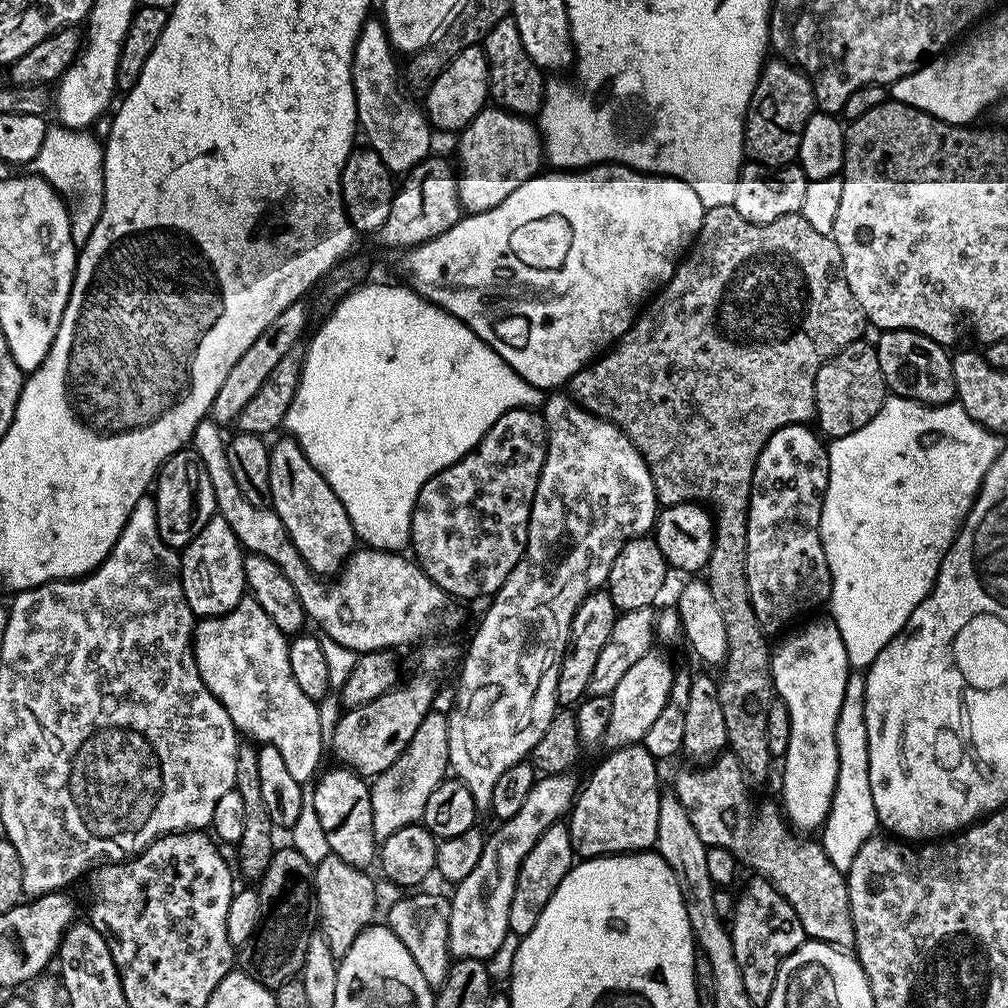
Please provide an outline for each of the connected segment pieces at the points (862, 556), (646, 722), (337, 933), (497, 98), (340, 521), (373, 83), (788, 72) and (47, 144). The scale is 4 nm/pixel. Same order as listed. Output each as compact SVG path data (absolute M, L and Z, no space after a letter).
M889 395L884 405L872 413L870 422L858 430L845 436L837 436L827 445L828 449L828 485L822 506L820 519L820 537L822 546L826 550L826 562L830 566L832 575L832 598L830 601L831 619L838 626L838 634L842 634L842 642L846 646L846 658L849 669L867 670L878 658L878 654L893 640L906 626L910 614L932 593L936 584L936 575L940 572L940 564L954 538L960 532L972 504L976 501L978 490L990 470L990 466L998 458L1002 447L1001 437L982 427L959 402L950 404L919 404L917 400L907 400L901 396Z
M650 651L638 658L638 662L634 662L634 666L630 666L630 670L626 670L626 675L618 681L618 686L614 686L611 694L610 726L606 726L602 741L605 749L615 750L641 743L646 730L654 726L658 714L662 714L662 710L668 705L674 683L672 664L666 657L656 655L655 651Z
M331 854L325 857L314 868L318 931L326 938L331 952L339 958L354 946L354 938L358 938L358 934L377 919L376 884L365 869L355 868L350 862Z
M511 18L498 22L498 26L486 34L482 47L488 59L488 91L491 99L515 116L535 117L544 102L546 76L532 61L530 54L526 54L526 46L522 46L516 23Z
M283 439L276 445L273 443L268 450L272 507L278 518L282 518L306 566L310 566L317 576L335 577L357 547L356 532L342 502L338 502L338 494L330 490L326 478L322 478L322 474L318 474L318 470L308 461L298 441Z
M368 19L362 26L352 59L356 123L362 136L368 139L365 140L367 147L376 151L387 168L394 174L406 174L433 151L434 129L423 107L402 87L396 59L383 19Z
M783 58L769 59L760 70L760 81L756 83L756 89L748 103L748 114L744 118L744 147L747 155L755 163L765 164L771 168L793 163L800 155L802 130L815 108L816 95L812 93L812 83L808 80L808 75Z
M55 127L47 129L34 161L34 172L66 198L72 218L70 234L75 244L82 246L90 238L104 205L104 144L91 131Z

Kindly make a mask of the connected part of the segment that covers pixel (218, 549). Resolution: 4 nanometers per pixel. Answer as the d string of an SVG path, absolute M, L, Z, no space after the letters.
M213 514L210 522L182 550L178 568L182 573L184 593L193 617L221 616L246 595L244 557L246 553L225 518Z

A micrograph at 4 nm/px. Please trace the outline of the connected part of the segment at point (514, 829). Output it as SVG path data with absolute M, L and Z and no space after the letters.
M572 774L541 775L518 814L495 825L496 833L487 837L484 856L478 866L474 866L474 870L455 885L453 892L456 893L451 893L452 905L448 915L448 945L455 959L491 961L491 956L503 946L504 939L509 939L510 902L514 902L518 870L540 835L550 825L561 823L569 815L578 791L578 780L576 784L574 777Z

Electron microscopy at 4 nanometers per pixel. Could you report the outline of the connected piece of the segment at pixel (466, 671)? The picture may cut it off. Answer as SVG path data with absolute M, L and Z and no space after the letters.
M560 394L549 395L542 405L544 425L548 431L548 446L544 450L542 474L536 480L536 493L528 519L528 541L524 547L524 553L518 566L514 566L514 570L510 570L510 578L506 578L506 582L502 582L502 586L496 591L496 595L491 597L489 604L492 605L485 610L484 617L481 618L480 625L477 626L476 633L473 634L472 641L468 644L468 652L466 648L463 653L462 663L458 668L460 685L456 688L456 709L447 713L448 766L451 775L455 779L461 780L466 786L466 790L470 790L476 803L476 811L480 814L487 813L491 809L494 786L497 785L498 778L502 778L502 774L505 770L510 770L510 766L527 761L531 757L534 746L538 746L538 738L542 738L542 734L546 734L546 726L550 726L554 714L558 711L556 691L558 690L560 663L564 657L564 649L568 647L568 631L572 629L572 619L578 606L590 593L603 589L607 585L610 566L614 566L614 558L618 558L624 543L636 536L649 535L653 531L658 515L658 501L654 482L650 478L648 463L644 461L642 454L634 446L634 442L630 442L624 429L581 408L571 395L556 395Z

